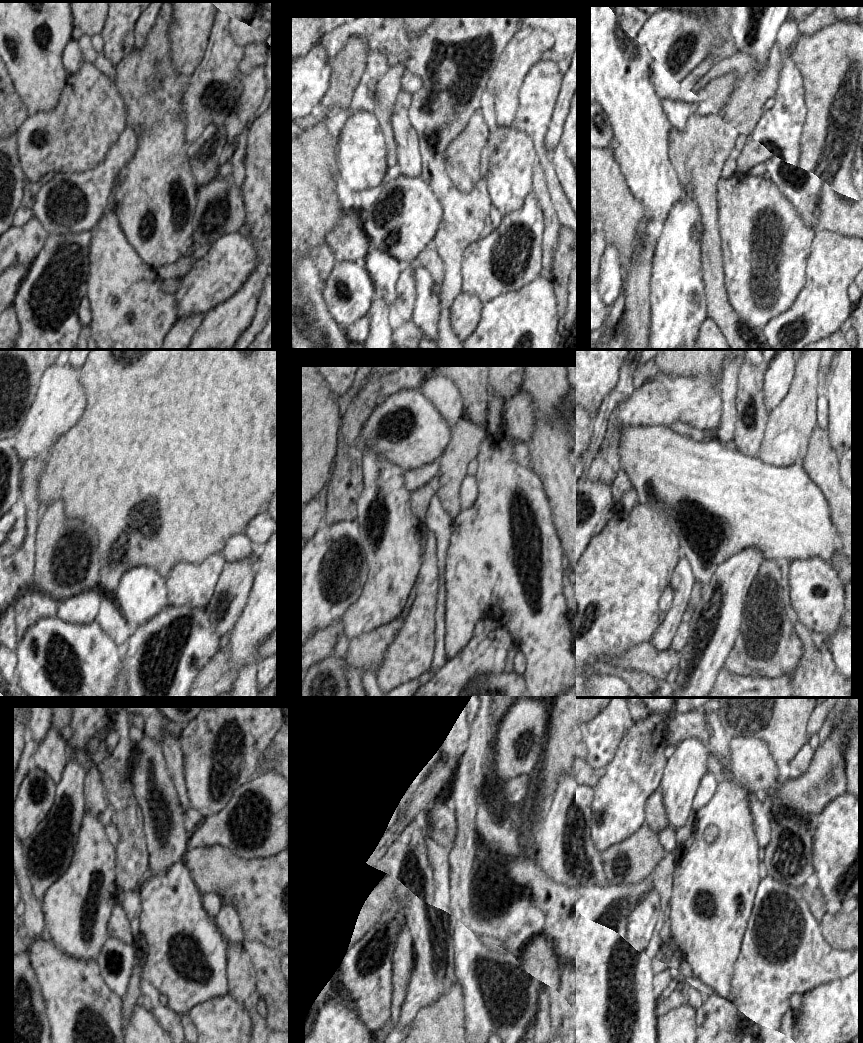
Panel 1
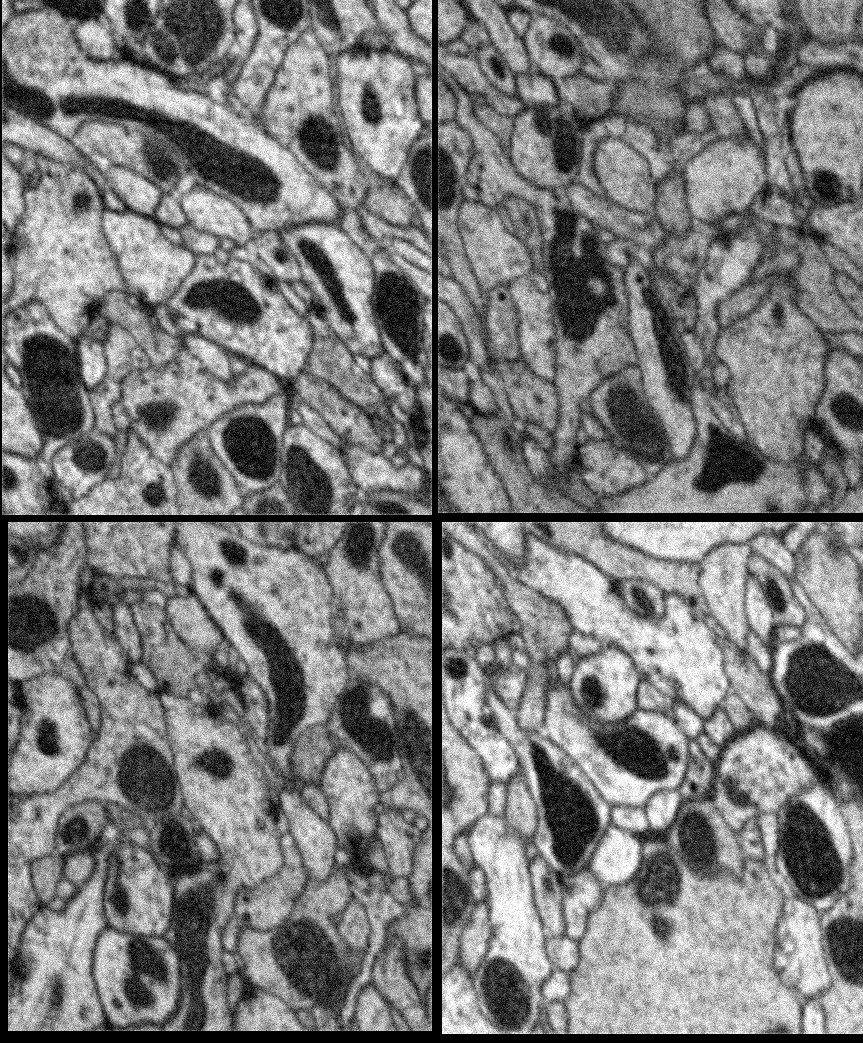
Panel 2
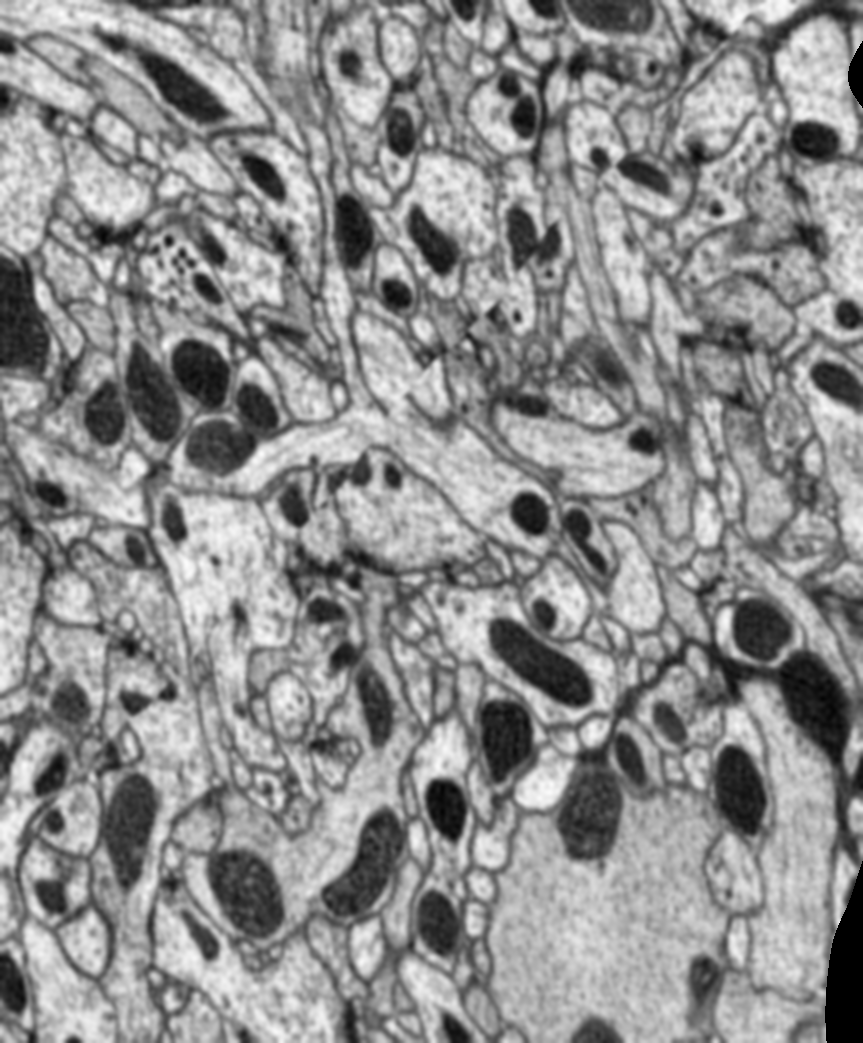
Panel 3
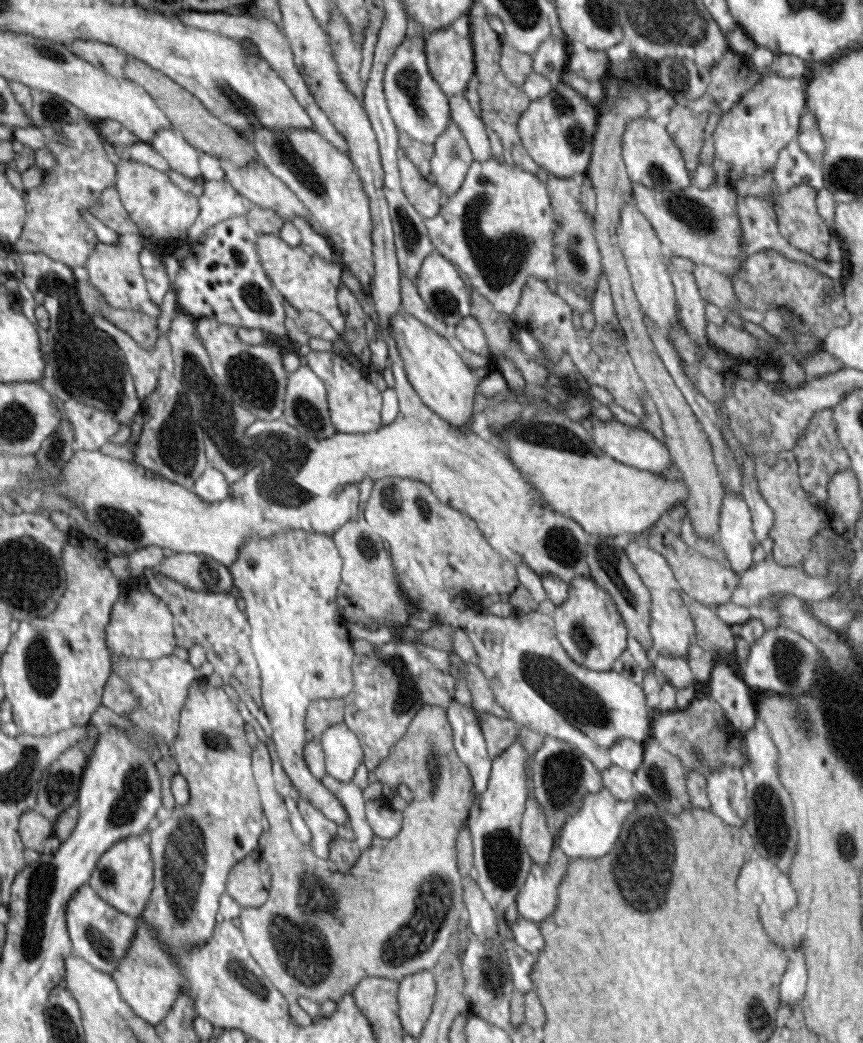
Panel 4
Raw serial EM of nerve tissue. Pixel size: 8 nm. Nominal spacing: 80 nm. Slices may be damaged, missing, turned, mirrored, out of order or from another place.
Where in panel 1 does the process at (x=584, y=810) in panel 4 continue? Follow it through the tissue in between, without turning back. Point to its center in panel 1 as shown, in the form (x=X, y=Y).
(x=141, y=593)

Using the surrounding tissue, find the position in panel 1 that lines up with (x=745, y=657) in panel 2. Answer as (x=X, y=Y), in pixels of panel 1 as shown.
(x=811, y=361)

